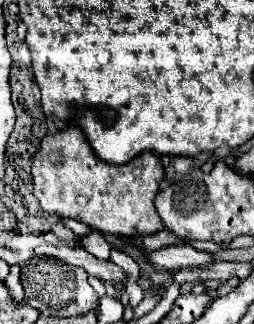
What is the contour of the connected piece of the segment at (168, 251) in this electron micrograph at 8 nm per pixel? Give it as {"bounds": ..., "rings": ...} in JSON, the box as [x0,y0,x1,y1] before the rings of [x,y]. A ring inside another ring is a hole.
{"bounds":[144,244,216,270],"rings":[[[180,244],[180,246],[164,246],[156,252],[144,254],[146,258],[150,258],[156,266],[166,268],[166,270],[180,270],[184,266],[208,266],[214,264],[216,258],[210,252],[200,252],[192,246]]]}

